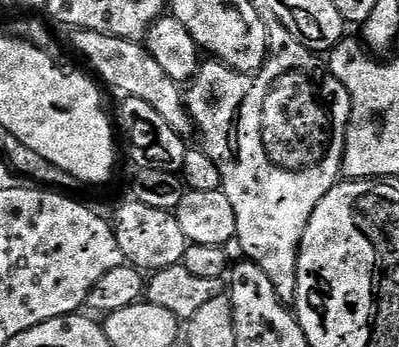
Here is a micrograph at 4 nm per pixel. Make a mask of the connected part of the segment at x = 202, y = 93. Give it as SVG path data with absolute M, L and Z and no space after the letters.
M272 18L266 19L265 25L269 31L269 54L265 58L265 65L257 73L236 72L234 68L228 68L220 60L209 58L206 59L206 64L204 61L198 67L192 80L188 81L183 95L185 108L189 111L189 117L193 119L199 136L201 132L202 141L200 140L200 143L211 158L211 162L215 162L215 166L219 166L221 191L231 202L231 210L235 210L235 226L237 227L235 238L239 242L239 246L243 246L245 259L251 261L255 266L259 266L259 270L263 270L263 274L267 274L267 278L271 278L271 286L275 286L275 294L279 294L282 302L292 305L297 299L297 255L301 249L301 239L307 230L307 222L311 218L311 214L315 214L315 206L319 206L321 199L342 179L341 163L343 162L345 139L351 118L351 94L347 94L347 86L343 86L343 82L339 82L339 78L329 75L323 67L322 57L316 52L307 50L303 41L295 38L295 34L291 34L291 30L287 30L287 26L283 26Z

